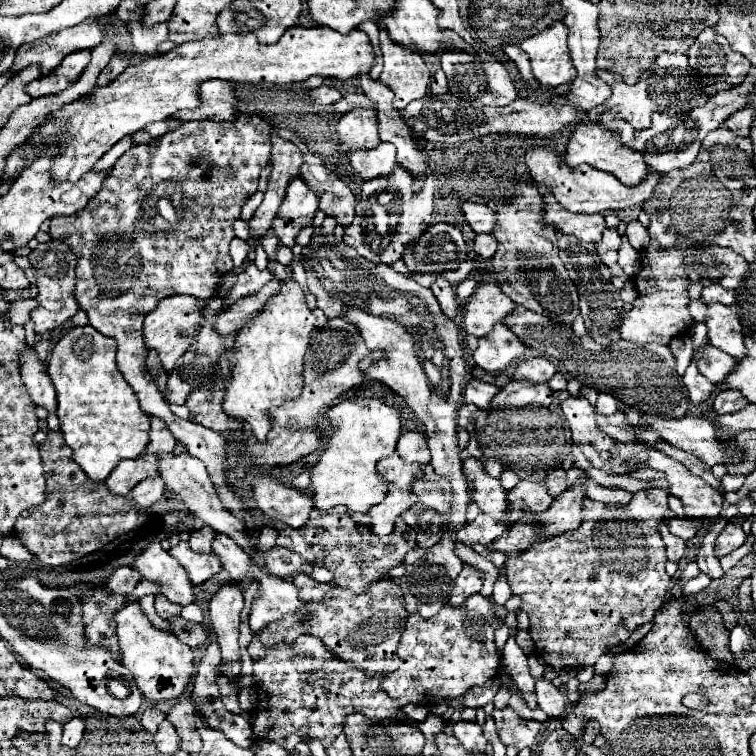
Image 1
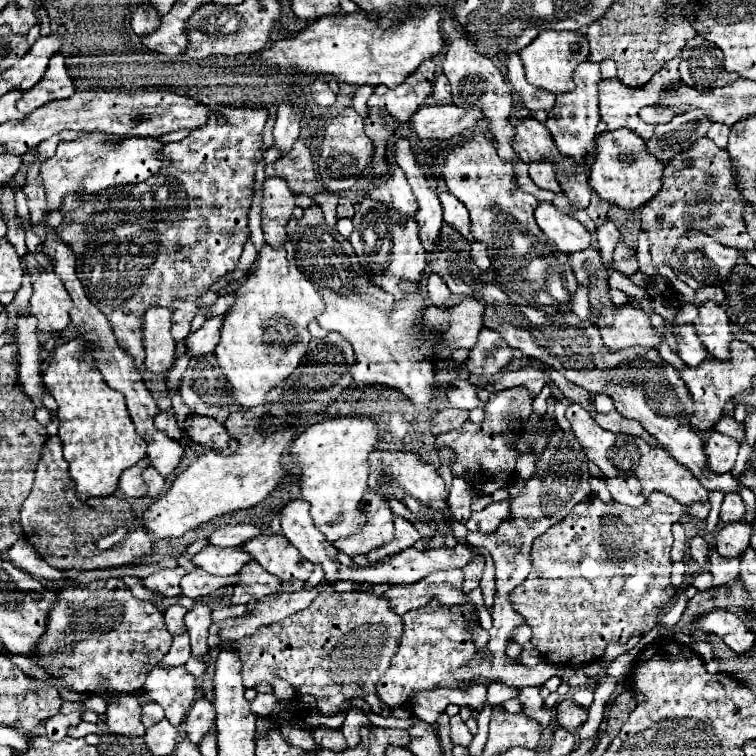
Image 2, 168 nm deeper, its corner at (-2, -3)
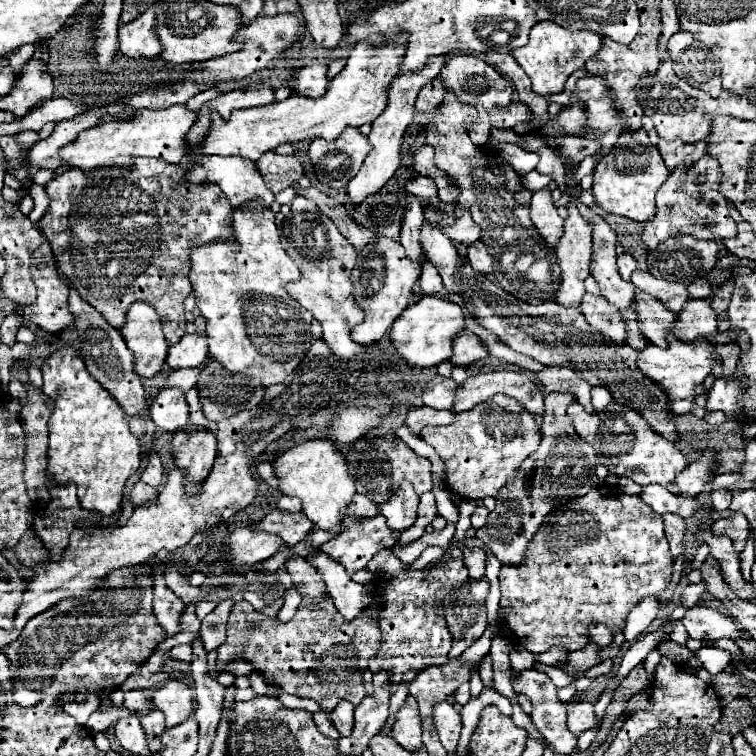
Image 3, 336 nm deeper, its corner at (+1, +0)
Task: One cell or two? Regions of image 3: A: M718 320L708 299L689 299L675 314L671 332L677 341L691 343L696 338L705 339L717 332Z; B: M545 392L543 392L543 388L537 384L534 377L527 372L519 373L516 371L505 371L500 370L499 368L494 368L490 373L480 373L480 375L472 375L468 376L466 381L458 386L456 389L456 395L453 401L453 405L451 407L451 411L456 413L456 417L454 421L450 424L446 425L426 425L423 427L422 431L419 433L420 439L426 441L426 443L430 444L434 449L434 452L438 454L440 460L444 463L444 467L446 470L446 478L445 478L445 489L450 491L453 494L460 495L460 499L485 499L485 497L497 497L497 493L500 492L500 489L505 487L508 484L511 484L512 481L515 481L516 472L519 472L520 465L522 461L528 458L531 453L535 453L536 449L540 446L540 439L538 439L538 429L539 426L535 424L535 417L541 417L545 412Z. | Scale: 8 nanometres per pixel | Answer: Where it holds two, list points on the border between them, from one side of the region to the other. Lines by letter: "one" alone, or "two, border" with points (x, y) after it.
A: one
B: two, border (456, 414), (461, 410), (477, 406), (495, 394), (503, 393), (515, 398), (534, 417)

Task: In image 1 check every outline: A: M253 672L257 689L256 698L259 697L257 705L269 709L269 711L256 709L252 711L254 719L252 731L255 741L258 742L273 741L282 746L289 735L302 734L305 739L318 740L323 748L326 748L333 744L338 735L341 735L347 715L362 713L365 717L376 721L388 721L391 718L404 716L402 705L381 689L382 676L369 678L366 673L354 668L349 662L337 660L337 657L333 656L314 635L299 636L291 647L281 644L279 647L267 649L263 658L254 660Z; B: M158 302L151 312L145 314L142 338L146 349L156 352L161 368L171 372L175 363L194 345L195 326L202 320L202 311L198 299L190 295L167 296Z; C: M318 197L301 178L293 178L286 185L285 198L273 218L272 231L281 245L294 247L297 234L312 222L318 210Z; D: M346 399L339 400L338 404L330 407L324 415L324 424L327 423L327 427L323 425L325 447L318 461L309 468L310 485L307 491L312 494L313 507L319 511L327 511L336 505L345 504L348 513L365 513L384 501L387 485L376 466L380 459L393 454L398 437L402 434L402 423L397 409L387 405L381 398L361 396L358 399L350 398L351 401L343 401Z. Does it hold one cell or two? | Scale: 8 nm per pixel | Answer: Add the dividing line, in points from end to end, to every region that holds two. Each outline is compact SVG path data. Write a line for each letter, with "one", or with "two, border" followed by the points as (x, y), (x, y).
A: one
B: one
C: one
D: one

